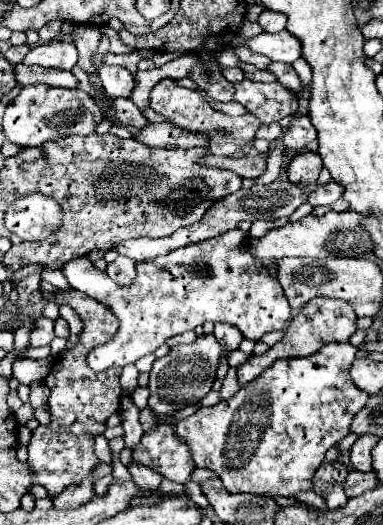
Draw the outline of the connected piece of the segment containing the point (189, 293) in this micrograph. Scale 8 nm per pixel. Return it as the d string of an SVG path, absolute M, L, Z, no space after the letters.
M233 229L203 243L171 251L171 255L163 255L151 263L137 263L137 277L129 287L119 287L105 271L95 269L87 257L67 263L63 275L71 287L107 303L121 321L117 335L91 351L87 357L89 367L93 371L125 367L151 355L173 335L193 331L207 321L235 325L241 335L251 341L259 341L271 331L283 331L291 321L291 307L287 307L287 299L283 299L283 289L265 265L257 267L253 255L239 251L239 239L243 239L243 231Z

